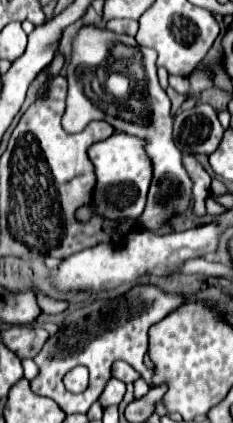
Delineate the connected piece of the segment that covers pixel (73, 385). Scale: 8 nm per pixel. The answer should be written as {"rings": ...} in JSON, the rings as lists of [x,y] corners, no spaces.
{"rings":[[[84,366],[70,370],[64,378],[66,378],[66,388],[70,392],[80,392],[80,390],[88,388],[88,370]]]}

